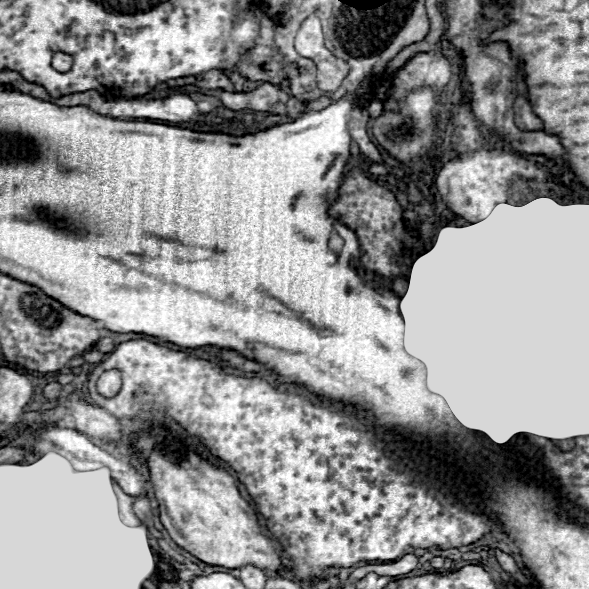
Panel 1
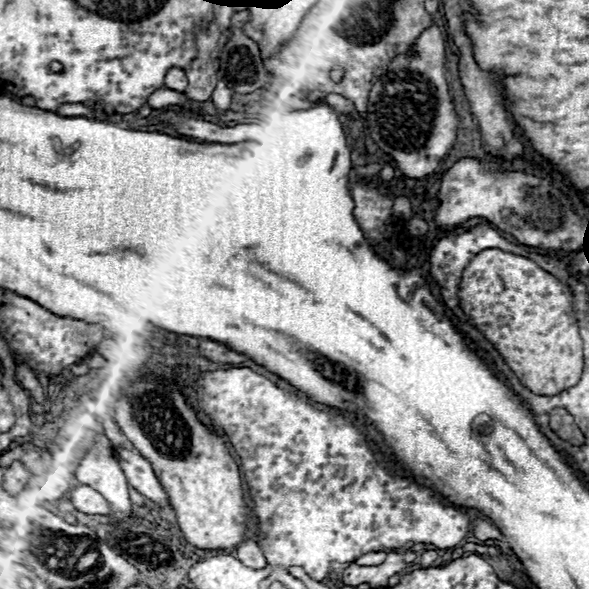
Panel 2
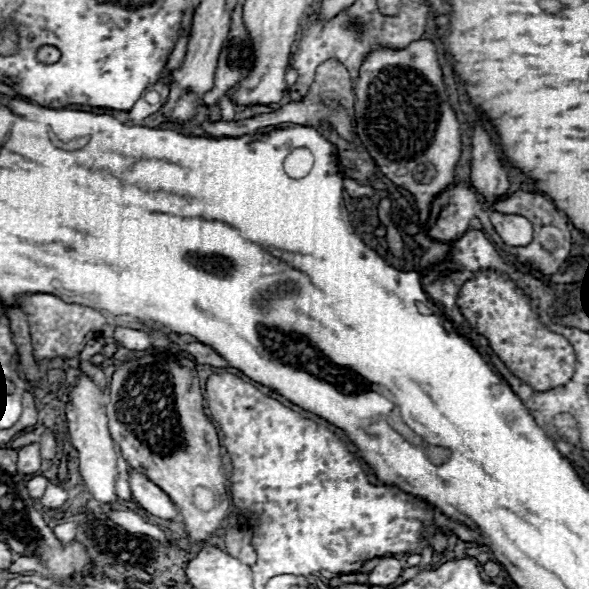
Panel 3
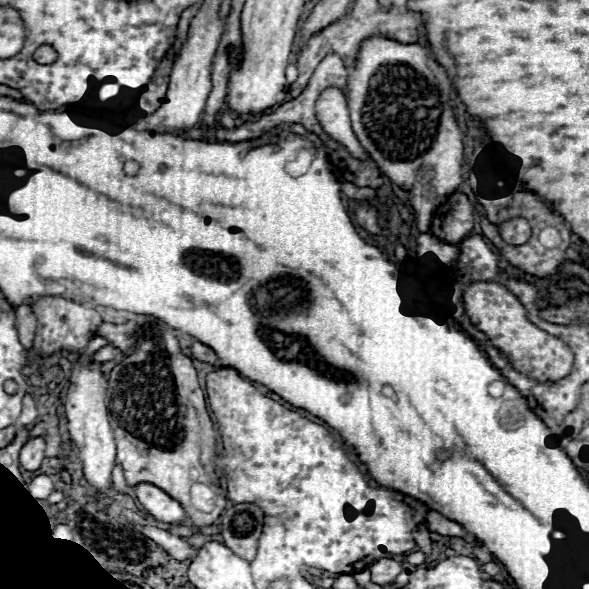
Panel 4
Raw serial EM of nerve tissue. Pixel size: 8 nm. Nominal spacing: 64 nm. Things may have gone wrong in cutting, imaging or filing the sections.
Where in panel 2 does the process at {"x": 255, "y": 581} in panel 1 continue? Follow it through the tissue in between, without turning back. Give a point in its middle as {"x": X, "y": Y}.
{"x": 250, "y": 554}

